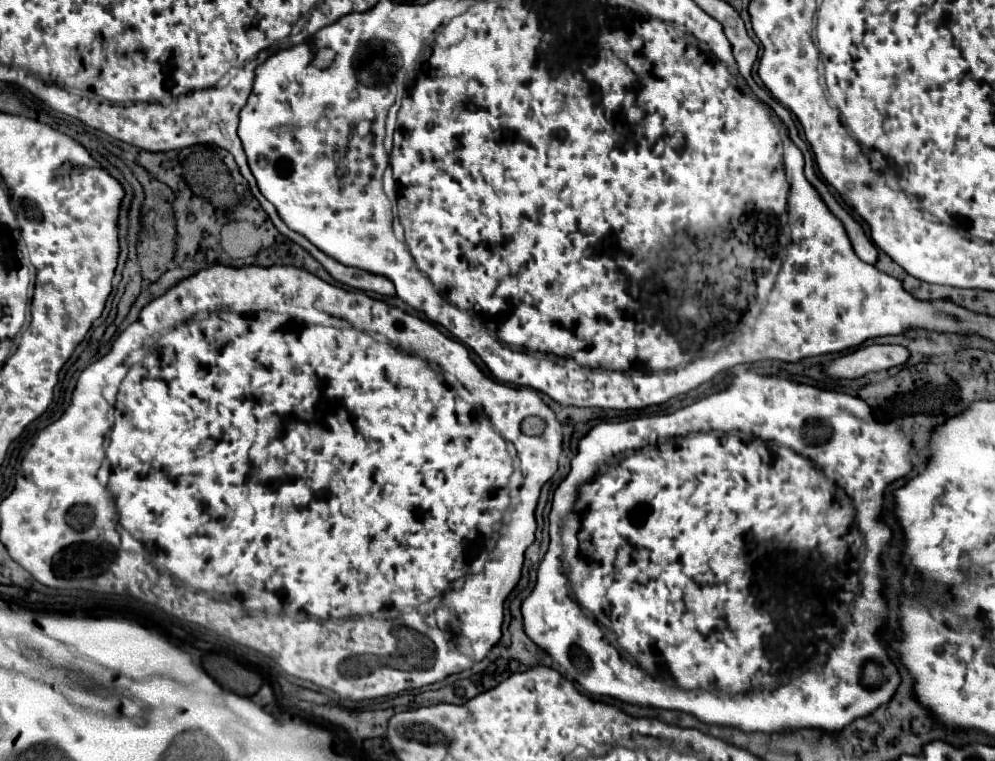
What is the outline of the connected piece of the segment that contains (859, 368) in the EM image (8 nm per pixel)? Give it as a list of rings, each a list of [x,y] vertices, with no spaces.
[[[867,345],[835,359],[829,367],[825,367],[825,373],[837,379],[855,379],[867,373],[905,365],[909,357],[911,353],[903,345]]]

